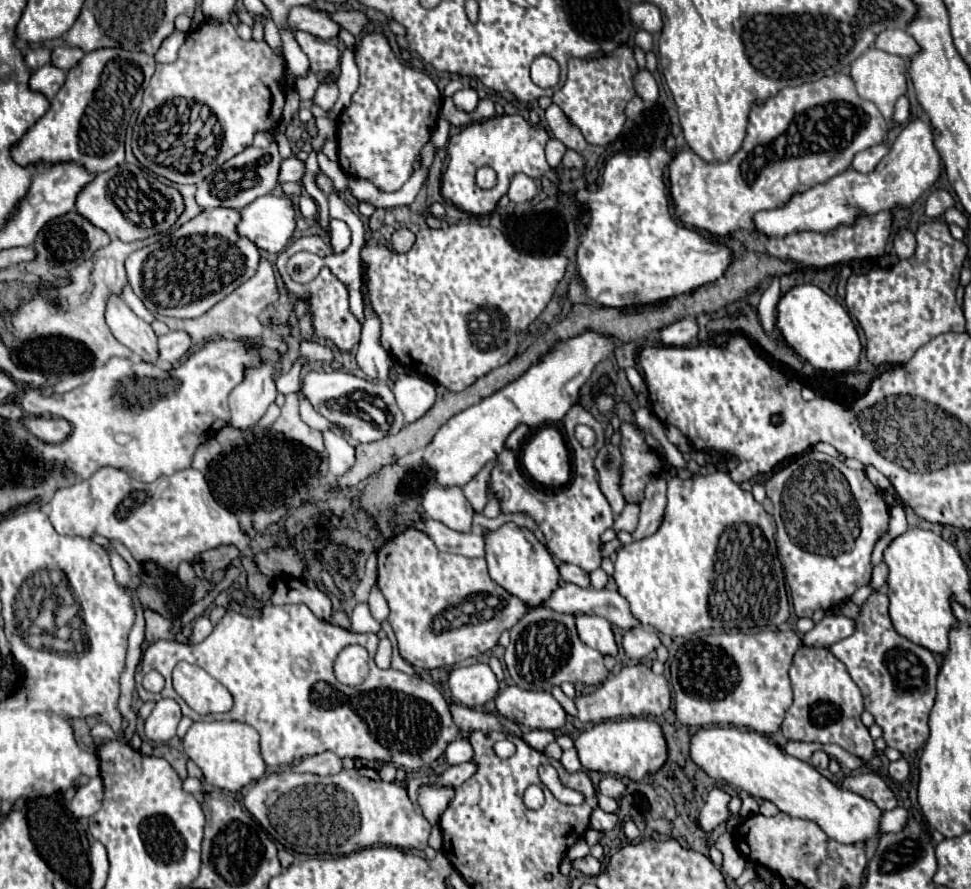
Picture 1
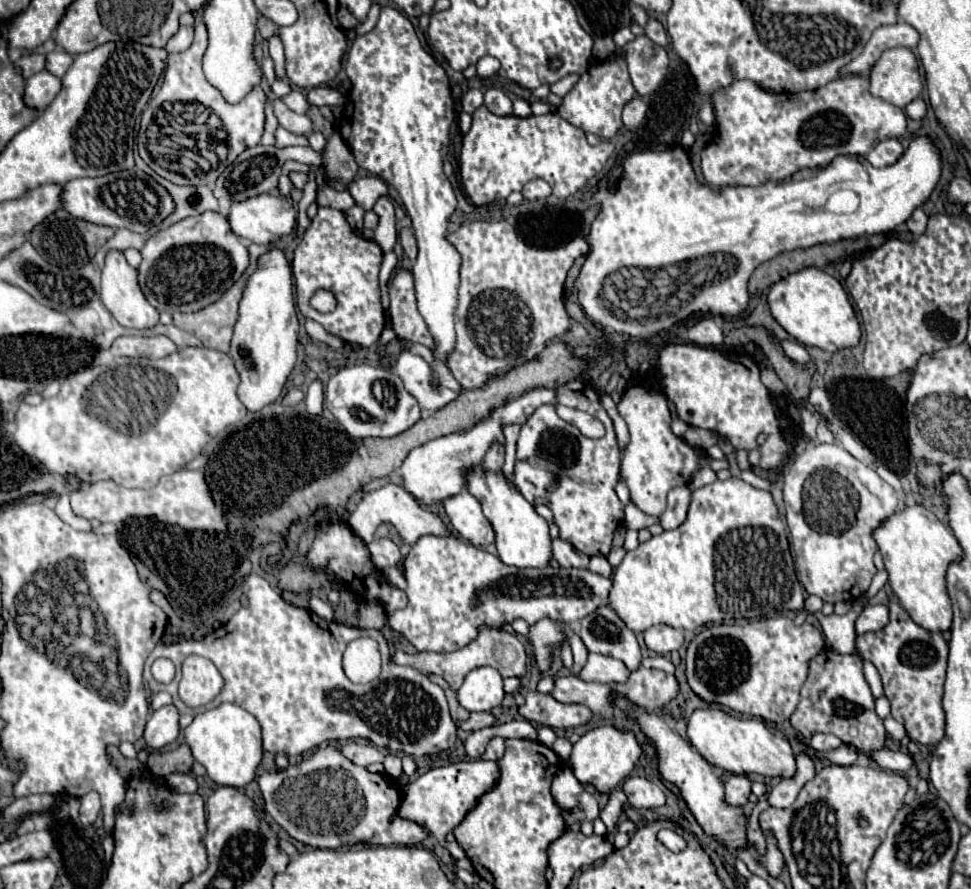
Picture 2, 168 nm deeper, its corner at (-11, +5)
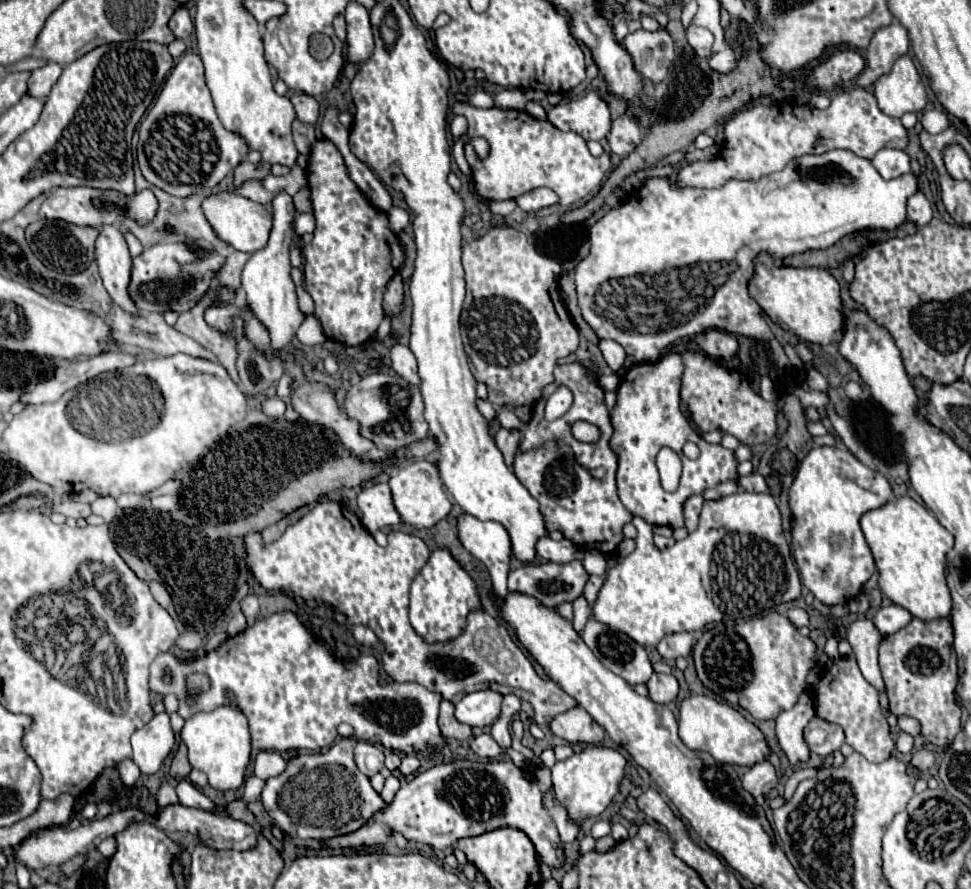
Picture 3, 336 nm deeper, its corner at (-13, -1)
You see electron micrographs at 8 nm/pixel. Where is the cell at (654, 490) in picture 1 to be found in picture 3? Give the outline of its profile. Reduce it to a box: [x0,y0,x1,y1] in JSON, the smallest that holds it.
[684,494,704,532]

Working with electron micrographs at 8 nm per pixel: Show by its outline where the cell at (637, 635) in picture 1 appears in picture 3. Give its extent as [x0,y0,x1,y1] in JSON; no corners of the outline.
[656,632,692,660]

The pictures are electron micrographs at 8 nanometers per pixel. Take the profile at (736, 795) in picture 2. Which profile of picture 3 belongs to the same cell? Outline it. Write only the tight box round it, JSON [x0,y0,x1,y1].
[742,760,778,796]

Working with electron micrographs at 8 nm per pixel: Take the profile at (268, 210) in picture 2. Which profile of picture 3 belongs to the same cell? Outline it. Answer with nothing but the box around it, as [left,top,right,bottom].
[202,190,272,254]

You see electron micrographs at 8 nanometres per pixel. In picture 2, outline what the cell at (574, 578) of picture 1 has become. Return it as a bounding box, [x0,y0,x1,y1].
[552,538,590,570]

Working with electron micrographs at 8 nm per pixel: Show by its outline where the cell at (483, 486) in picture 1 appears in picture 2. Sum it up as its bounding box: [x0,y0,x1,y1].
[482,444,504,472]

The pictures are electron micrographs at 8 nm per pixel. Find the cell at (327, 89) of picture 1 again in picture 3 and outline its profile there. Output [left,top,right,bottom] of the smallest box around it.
[290,94,318,126]

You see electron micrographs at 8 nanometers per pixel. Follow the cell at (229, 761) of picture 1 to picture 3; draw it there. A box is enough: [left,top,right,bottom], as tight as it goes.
[180,706,250,790]

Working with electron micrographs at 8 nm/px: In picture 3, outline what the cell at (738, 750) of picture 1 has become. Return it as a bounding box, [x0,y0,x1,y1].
[678,694,768,766]

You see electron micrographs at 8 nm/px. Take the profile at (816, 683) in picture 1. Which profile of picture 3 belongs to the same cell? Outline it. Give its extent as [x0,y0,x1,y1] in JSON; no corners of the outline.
[816,656,894,762]

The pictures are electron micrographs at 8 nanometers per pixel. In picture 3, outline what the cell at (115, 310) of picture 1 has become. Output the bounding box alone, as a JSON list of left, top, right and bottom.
[96,226,138,314]

